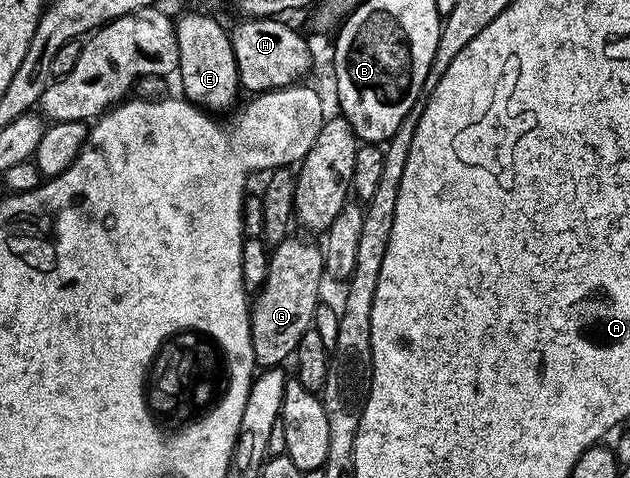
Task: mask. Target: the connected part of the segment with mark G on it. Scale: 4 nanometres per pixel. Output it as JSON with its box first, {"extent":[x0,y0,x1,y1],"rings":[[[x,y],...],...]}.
{"extent":[251,235,324,367],"rings":[[[288,235],[279,245],[270,250],[269,275],[265,275],[265,283],[261,291],[254,294],[251,311],[251,338],[253,339],[253,355],[259,367],[279,367],[283,360],[290,358],[295,352],[297,343],[307,329],[312,328],[315,320],[315,309],[319,306],[318,288],[324,275],[323,251],[317,244],[306,241],[303,237]]]}

